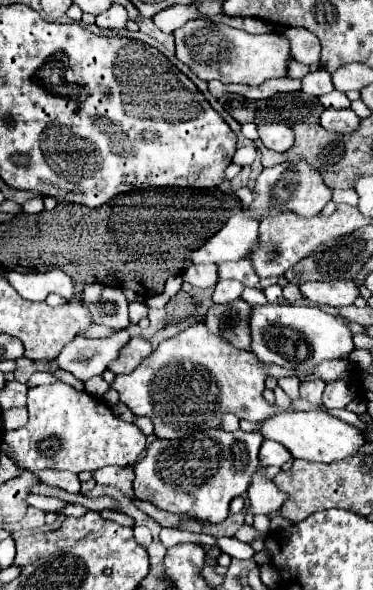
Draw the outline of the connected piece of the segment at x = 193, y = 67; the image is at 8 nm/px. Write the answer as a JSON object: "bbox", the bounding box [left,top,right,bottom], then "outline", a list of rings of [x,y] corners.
{"bbox":[174,19,290,85],"outline":[[[192,19],[174,31],[176,37],[176,57],[190,67],[190,71],[202,79],[218,79],[222,83],[242,83],[242,85],[262,85],[274,77],[286,77],[290,57],[290,43],[280,33],[250,35],[246,31],[234,29],[226,23],[214,23],[206,19]]]}

